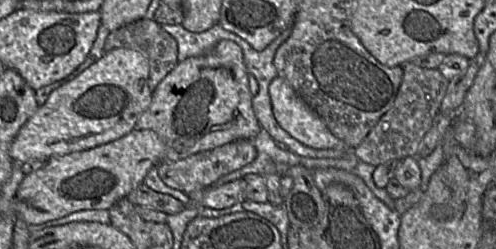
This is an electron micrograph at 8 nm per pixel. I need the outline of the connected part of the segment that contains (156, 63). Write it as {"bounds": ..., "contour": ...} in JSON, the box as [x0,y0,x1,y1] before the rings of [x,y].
{"bounds":[104,18,179,92],"contour":[[[143,18],[112,31],[104,53],[118,48],[141,52],[149,62],[149,87],[153,92],[179,63],[177,41],[152,19]]]}

